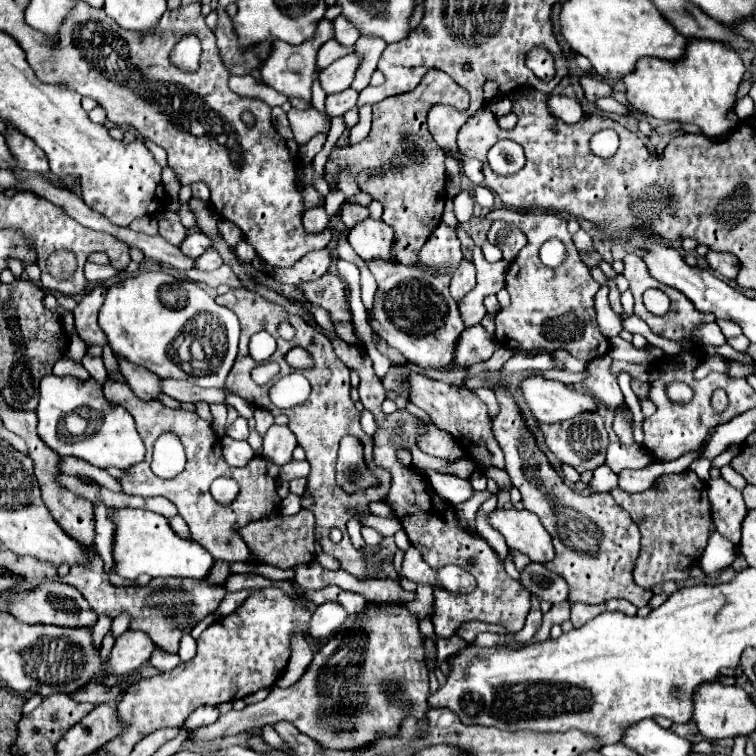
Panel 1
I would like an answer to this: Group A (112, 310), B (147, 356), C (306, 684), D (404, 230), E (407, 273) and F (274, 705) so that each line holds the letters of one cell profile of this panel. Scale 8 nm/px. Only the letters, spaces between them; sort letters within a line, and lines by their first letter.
A B
C F
D
E

